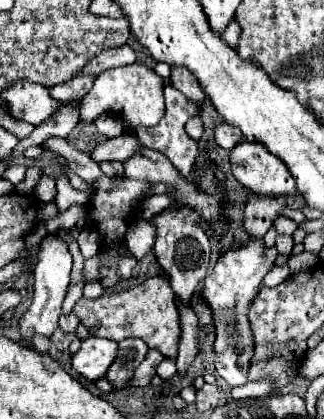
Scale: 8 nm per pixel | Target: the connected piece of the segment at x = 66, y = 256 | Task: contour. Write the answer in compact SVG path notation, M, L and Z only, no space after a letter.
M44 238L40 244L40 252L38 252L38 264L34 268L34 300L30 310L18 320L18 328L20 328L20 336L26 342L32 342L34 334L42 334L42 336L52 336L54 330L58 328L58 318L60 318L60 306L62 300L66 296L68 284L70 284L70 270L72 270L72 254L68 252L68 246L60 240L54 238Z

